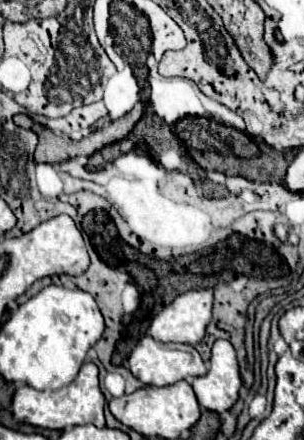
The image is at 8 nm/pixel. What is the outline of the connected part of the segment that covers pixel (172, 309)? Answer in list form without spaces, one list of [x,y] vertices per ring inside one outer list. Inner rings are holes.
[[[212,289],[186,291],[164,307],[150,325],[150,335],[164,343],[196,345],[212,319]]]

